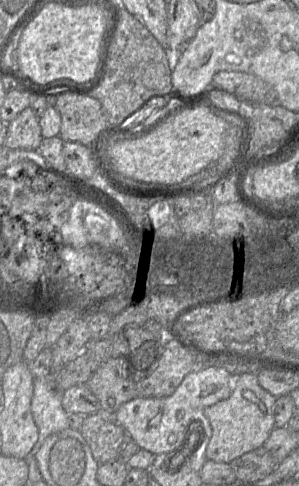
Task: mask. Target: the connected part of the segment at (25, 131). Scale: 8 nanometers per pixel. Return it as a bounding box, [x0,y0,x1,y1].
[5,106,43,150]

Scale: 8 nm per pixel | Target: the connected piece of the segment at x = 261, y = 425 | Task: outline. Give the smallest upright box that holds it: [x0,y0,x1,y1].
[205,373,277,463]

